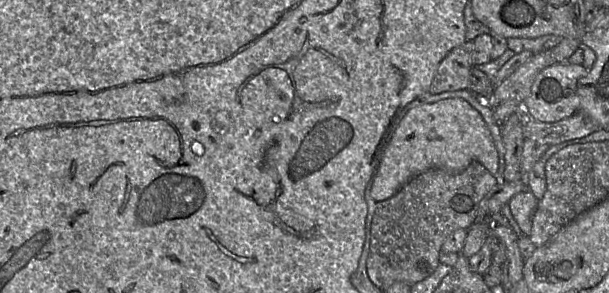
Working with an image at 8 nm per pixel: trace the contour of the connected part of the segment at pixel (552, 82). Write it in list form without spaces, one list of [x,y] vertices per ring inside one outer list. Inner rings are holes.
[[[556,63],[536,76],[530,95],[523,103],[525,118],[531,118],[540,122],[556,122],[580,112],[580,99],[577,95],[577,83],[585,77],[589,70],[582,64]]]

